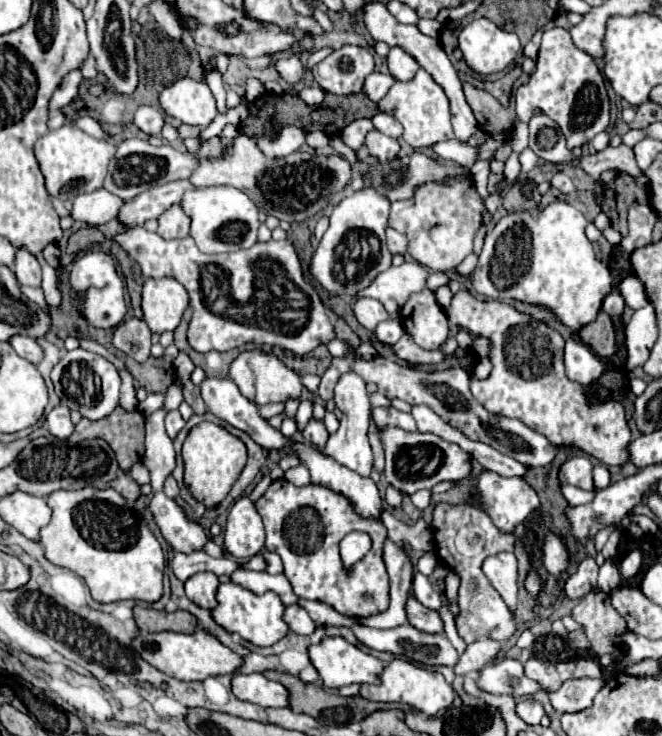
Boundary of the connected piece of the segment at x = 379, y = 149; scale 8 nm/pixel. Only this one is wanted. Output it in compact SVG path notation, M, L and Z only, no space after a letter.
M371 130L367 134L367 148L371 152L371 156L375 156L379 162L383 162L383 154L391 154L389 158L395 158L395 154L399 154L399 142L395 138L389 138L377 130Z

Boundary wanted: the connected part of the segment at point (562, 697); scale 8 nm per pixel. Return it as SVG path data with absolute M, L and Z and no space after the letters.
M579 678L565 682L557 692L551 692L551 704L559 714L581 712L593 706L593 698L603 688L603 678Z

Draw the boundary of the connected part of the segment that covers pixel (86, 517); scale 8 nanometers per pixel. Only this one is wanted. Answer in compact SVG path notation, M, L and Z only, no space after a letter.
M87 486L81 490L57 490L49 494L47 504L53 510L53 516L39 534L45 558L55 566L79 574L97 602L129 598L157 602L163 592L165 554L145 518L125 502L127 500L113 488L97 490Z

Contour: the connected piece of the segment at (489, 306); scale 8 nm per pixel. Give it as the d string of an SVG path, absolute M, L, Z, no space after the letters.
M469 290L453 294L453 302L447 308L447 320L473 336L489 340L489 360L493 370L484 380L472 378L470 391L491 414L521 420L557 448L581 450L613 466L627 462L631 432L623 406L615 400L601 404L589 402L585 388L565 376L565 340L559 330L519 312L511 304L477 300Z

